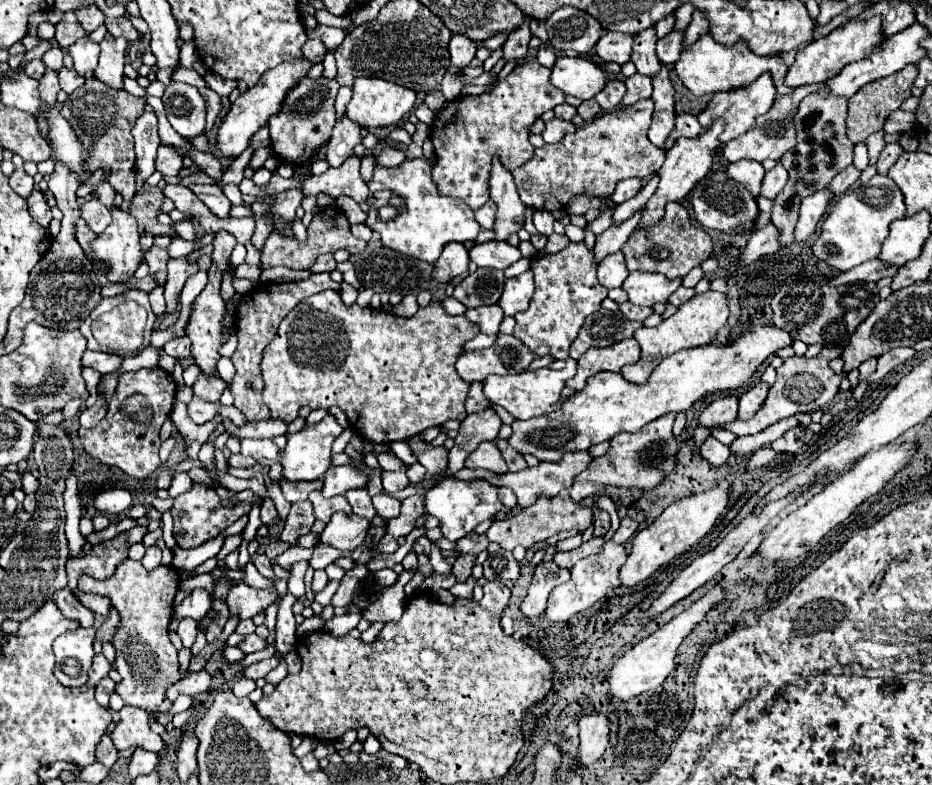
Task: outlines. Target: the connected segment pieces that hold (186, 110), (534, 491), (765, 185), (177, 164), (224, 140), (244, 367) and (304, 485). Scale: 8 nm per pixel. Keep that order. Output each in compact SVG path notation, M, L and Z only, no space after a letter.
M175 83L165 89L163 105L171 127L187 137L199 137L205 129L205 101L193 85Z
M577 451L577 453L563 455L563 459L561 459L559 463L545 463L545 461L543 461L543 463L539 463L537 467L527 467L527 469L523 469L523 471L503 473L503 475L491 473L491 471L485 471L485 469L467 469L467 467L463 467L461 471L449 475L447 469L443 469L443 471L439 471L439 473L435 475L435 483L441 481L441 479L445 479L445 477L451 477L451 479L463 479L463 481L485 479L485 481L489 481L489 483L495 485L495 487L501 487L501 485L511 487L511 489L515 491L515 495L517 495L519 505L521 505L521 507L529 507L529 505L533 505L541 495L545 495L545 497L553 497L553 495L557 495L561 489L571 487L571 485L573 485L573 479L575 479L581 471L585 471L585 467L587 467L589 463L591 463L589 451Z
M777 163L775 169L771 169L771 171L765 173L759 195L767 197L767 199L775 199L783 191L785 183L787 183L787 171Z
M161 145L155 159L155 169L167 177L175 177L183 169L183 155L179 155L171 145Z
M297 59L297 61L281 63L279 67L267 71L267 73L259 79L259 83L257 83L253 89L245 91L245 93L231 105L229 113L223 117L223 121L221 121L219 129L217 129L217 137L215 137L215 149L217 149L217 153L219 153L221 157L229 157L229 159L239 157L239 155L249 147L251 135L253 135L259 127L267 125L267 119L279 111L279 107L281 107L281 103L283 103L287 91L289 91L303 75L307 75L309 69L311 69L311 63L309 63L307 59Z
M317 273L305 281L293 281L293 283L265 283L259 289L255 289L253 293L247 293L245 301L237 307L235 313L235 329L237 329L237 337L239 337L239 345L237 351L233 353L231 361L235 365L235 377L231 383L231 393L235 397L235 407L247 417L247 421L261 421L261 419L271 419L271 413L267 409L267 405L261 399L261 391L263 391L263 377L261 377L261 353L263 349L271 343L271 339L277 333L277 327L281 323L281 319L293 309L297 307L303 299L325 291L325 289L335 289L339 291L341 285L335 283L329 273Z
M281 479L281 489L283 489L283 495L289 503L297 503L297 501L305 501L307 495L315 489L321 489L323 487L323 481L317 479L317 481L289 481L289 479Z

